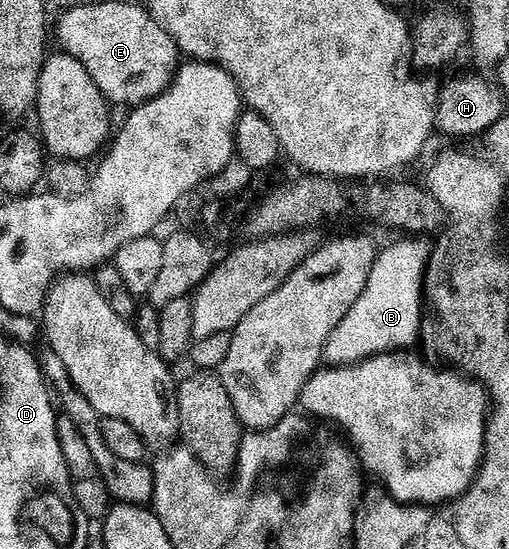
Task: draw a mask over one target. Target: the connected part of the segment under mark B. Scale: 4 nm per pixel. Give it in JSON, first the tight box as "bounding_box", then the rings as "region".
{"bounding_box":[323,238,429,367],"region":[[[402,238],[376,255],[367,288],[338,324],[325,346],[323,359],[333,367],[359,364],[382,353],[403,351],[419,341],[422,332],[424,276],[428,268],[429,245],[419,239]]]}

